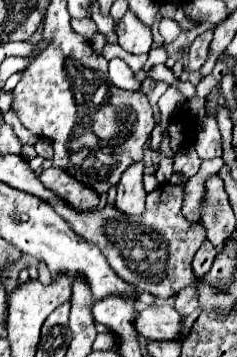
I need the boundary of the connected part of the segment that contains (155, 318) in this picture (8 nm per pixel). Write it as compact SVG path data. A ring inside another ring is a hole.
M154 306L136 316L136 330L148 340L176 340L184 336L184 320L172 306Z

